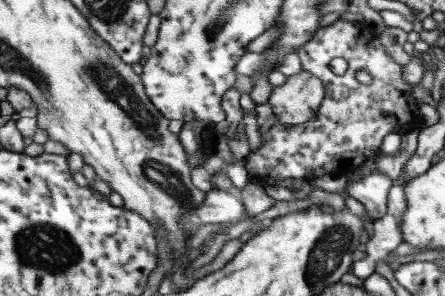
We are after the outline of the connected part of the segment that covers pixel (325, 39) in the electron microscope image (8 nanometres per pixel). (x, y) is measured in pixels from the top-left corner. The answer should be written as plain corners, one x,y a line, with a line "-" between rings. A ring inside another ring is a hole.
335,20
330,25
321,26
312,39
298,49
297,57
302,69
309,70
313,76
321,81
324,88
324,98
320,105
316,117
305,121
299,125
284,125
276,119
268,131
260,135
262,147
258,151
249,151
245,158
247,171
250,173
252,181
261,182
262,180
273,181
274,179
307,179
316,178
325,173
345,173
362,165
365,160
374,161
383,137
389,133
396,133
400,136
410,132
419,132
423,125
419,114
421,103
413,97
413,87
401,79
402,66
398,65
381,46
376,45
374,33
371,32
369,25
354,23
343,20
-
333,57
341,57
347,63
347,69
343,75
335,75
329,69
329,61
-
357,70
367,71
371,77
369,85
361,85
355,79

